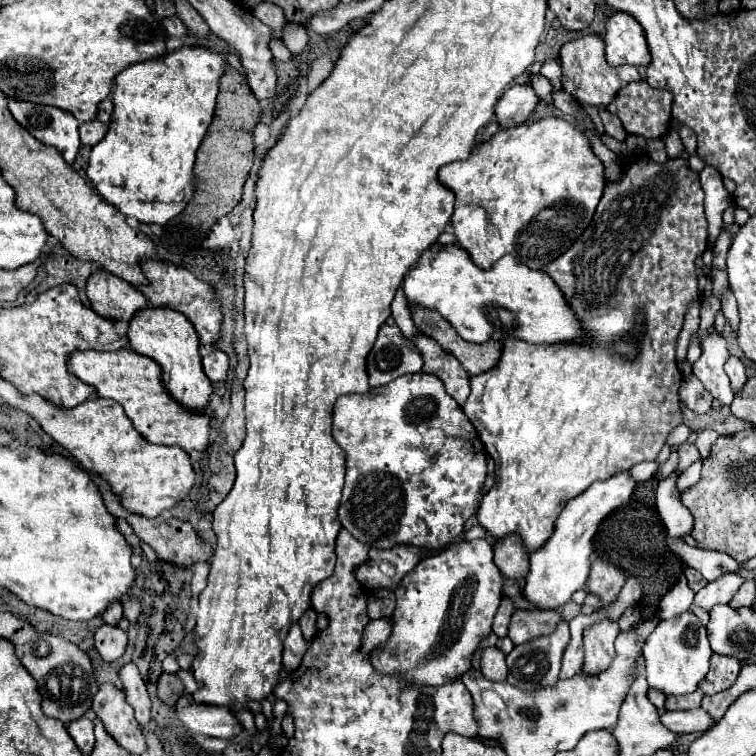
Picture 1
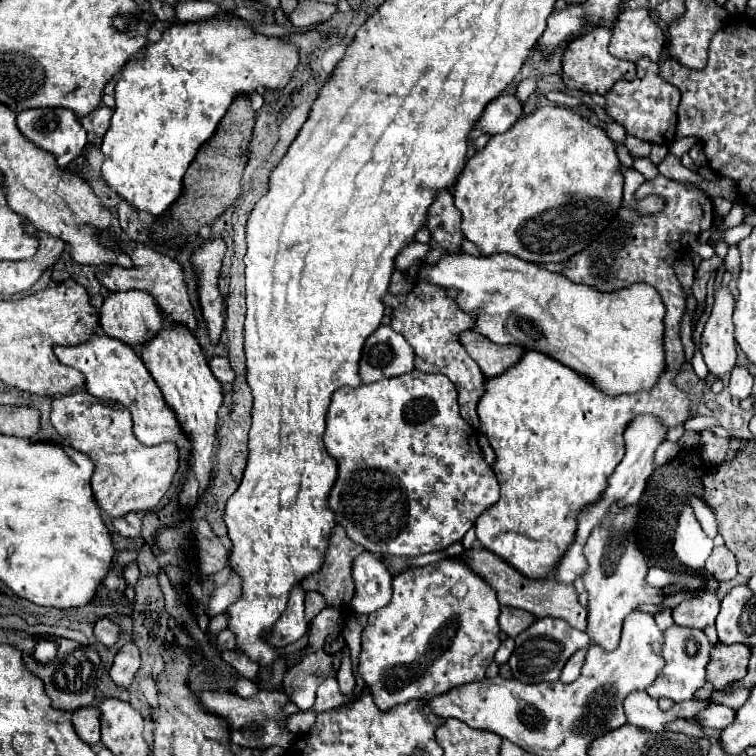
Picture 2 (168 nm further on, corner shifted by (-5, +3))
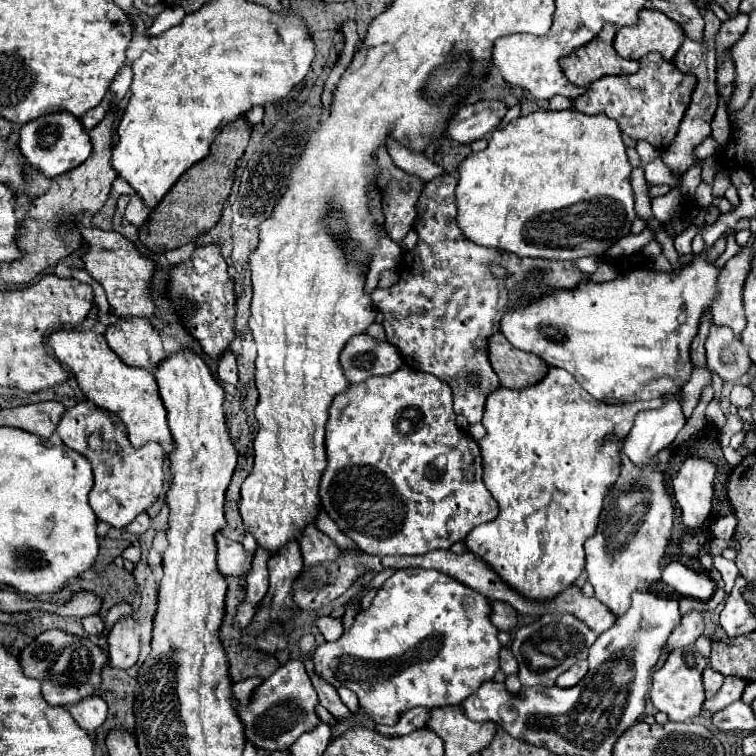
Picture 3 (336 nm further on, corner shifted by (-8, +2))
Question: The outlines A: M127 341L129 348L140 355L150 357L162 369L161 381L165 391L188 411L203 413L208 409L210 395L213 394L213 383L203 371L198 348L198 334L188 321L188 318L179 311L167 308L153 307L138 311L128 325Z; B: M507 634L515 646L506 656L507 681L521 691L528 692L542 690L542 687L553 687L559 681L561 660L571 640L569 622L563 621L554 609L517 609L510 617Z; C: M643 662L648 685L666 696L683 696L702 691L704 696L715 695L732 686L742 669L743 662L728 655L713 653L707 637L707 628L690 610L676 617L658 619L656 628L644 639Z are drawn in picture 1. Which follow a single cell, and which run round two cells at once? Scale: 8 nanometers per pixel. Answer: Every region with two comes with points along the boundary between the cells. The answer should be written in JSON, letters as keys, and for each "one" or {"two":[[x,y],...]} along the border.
{"A":"one","B":{"two":[[562,621],[548,633],[514,645]]},"C":{"two":[[713,653],[707,673],[698,684],[698,689]]}}

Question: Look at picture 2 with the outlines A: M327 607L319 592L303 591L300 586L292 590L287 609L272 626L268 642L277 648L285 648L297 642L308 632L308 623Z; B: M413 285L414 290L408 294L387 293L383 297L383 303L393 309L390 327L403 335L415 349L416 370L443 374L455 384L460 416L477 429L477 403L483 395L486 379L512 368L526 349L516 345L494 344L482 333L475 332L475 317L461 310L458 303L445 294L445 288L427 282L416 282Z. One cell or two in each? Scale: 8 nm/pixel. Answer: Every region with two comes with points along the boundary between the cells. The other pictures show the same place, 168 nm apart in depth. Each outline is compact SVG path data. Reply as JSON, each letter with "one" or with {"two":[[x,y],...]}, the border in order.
{"A":{"two":[[306,591],[303,597],[303,615],[308,622]]},"B":{"two":[[473,329],[465,329],[457,336],[457,339],[466,353],[477,364],[485,379]]}}

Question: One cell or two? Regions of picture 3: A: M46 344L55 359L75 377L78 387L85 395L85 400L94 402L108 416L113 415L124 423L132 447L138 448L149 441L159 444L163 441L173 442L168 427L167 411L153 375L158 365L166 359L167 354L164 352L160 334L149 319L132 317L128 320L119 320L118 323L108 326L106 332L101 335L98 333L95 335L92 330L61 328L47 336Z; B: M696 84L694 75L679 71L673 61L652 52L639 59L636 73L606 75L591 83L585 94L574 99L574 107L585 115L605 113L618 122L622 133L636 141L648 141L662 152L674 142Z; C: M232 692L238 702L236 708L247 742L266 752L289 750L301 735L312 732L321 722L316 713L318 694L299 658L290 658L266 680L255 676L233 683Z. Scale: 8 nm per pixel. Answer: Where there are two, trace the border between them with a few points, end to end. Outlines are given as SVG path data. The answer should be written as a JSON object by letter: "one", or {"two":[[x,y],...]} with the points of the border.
{"A":{"two":[[104,334],[107,345],[124,362],[133,367],[147,368],[152,372]]},"B":"one","C":{"two":[[263,680],[250,694],[246,702],[238,703]]}}

